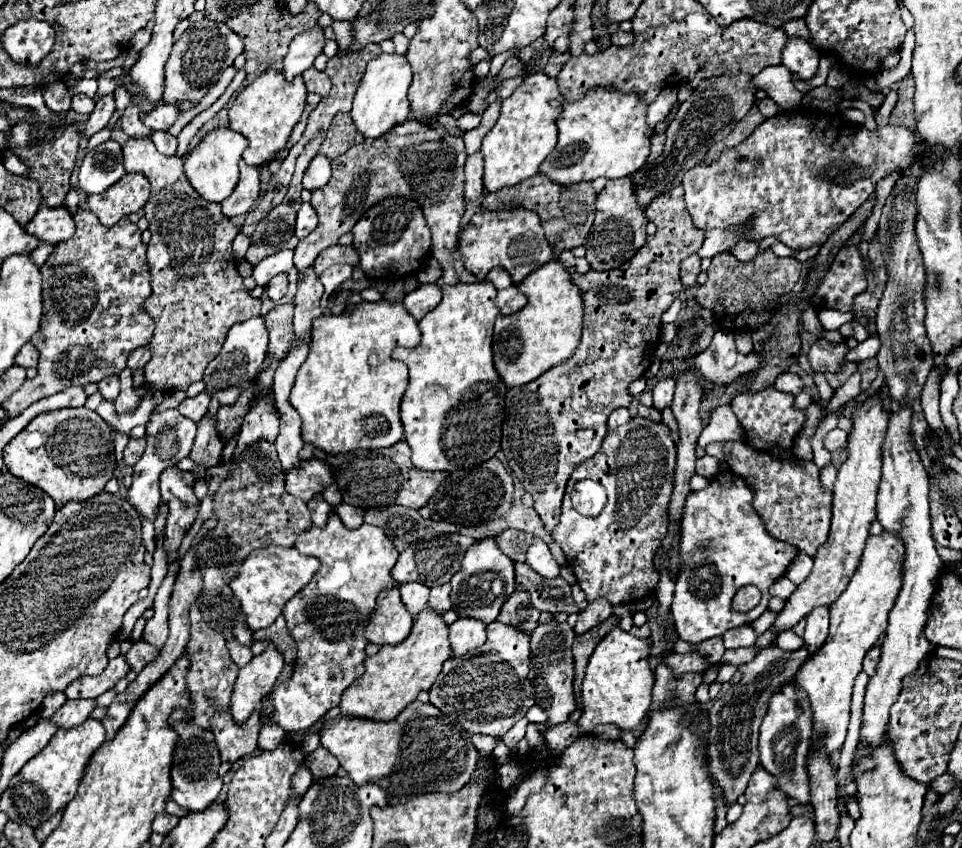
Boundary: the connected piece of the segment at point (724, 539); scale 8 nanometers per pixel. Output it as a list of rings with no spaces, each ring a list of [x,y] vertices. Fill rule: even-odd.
[[[726,471],[716,475],[706,489],[694,491],[686,499],[680,541],[684,565],[676,581],[670,611],[680,639],[690,645],[698,645],[710,637],[722,637],[728,629],[756,621],[768,607],[770,585],[778,577],[784,577],[788,565],[798,555],[790,543],[768,535],[762,519],[752,509],[752,497],[748,485]],[[744,585],[756,585],[762,591],[762,601],[750,613],[734,613],[730,609],[732,597]]]

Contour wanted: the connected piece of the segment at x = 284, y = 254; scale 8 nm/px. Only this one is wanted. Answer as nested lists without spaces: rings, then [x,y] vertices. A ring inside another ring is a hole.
[[[280,251],[280,253],[276,253],[276,255],[272,255],[272,257],[266,257],[264,261],[260,261],[260,263],[254,267],[254,273],[252,273],[256,285],[266,287],[268,281],[270,281],[274,275],[278,275],[278,273],[288,273],[288,271],[294,267],[292,257],[294,257],[294,251]]]

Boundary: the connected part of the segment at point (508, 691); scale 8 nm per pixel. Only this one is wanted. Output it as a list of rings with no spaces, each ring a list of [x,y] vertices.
[[[494,621],[488,625],[488,641],[482,647],[444,663],[436,685],[430,689],[430,703],[454,717],[468,733],[502,737],[534,705],[534,697],[528,693],[528,671],[530,635]]]

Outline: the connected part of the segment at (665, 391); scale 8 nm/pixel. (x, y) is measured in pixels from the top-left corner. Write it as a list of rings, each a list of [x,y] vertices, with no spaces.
[[[666,377],[666,379],[660,379],[652,391],[654,395],[654,407],[658,411],[662,411],[664,407],[668,407],[672,403],[672,397],[674,397],[674,379]]]

